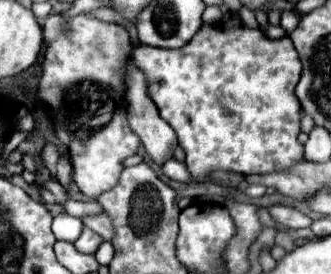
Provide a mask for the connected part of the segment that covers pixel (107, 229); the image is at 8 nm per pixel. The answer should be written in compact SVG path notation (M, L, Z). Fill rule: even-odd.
M101 210L99 214L93 214L93 216L83 218L83 224L85 224L87 228L95 230L97 234L101 234L107 242L113 242L113 238L115 238L115 228L111 226L109 214L105 214L105 210Z

